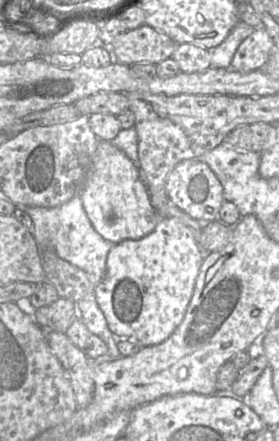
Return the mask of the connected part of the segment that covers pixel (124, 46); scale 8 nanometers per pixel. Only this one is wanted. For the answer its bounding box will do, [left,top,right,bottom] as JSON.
[109,24,177,66]

